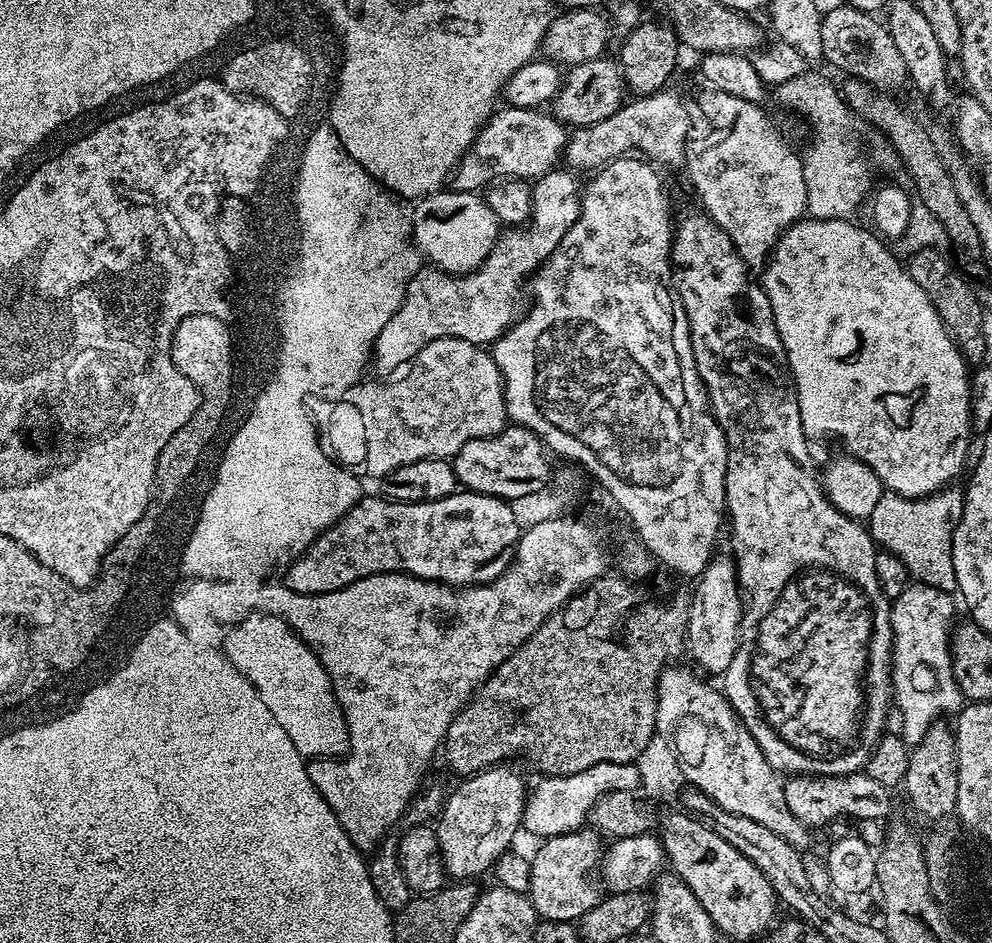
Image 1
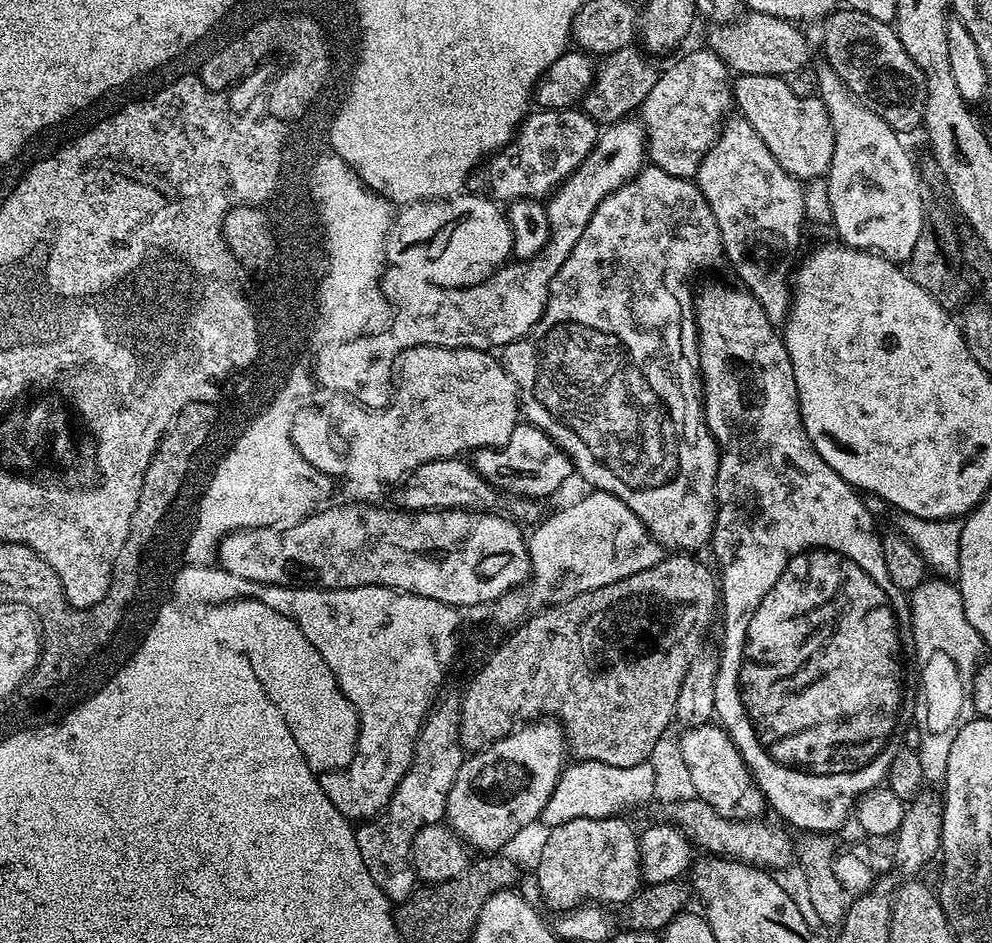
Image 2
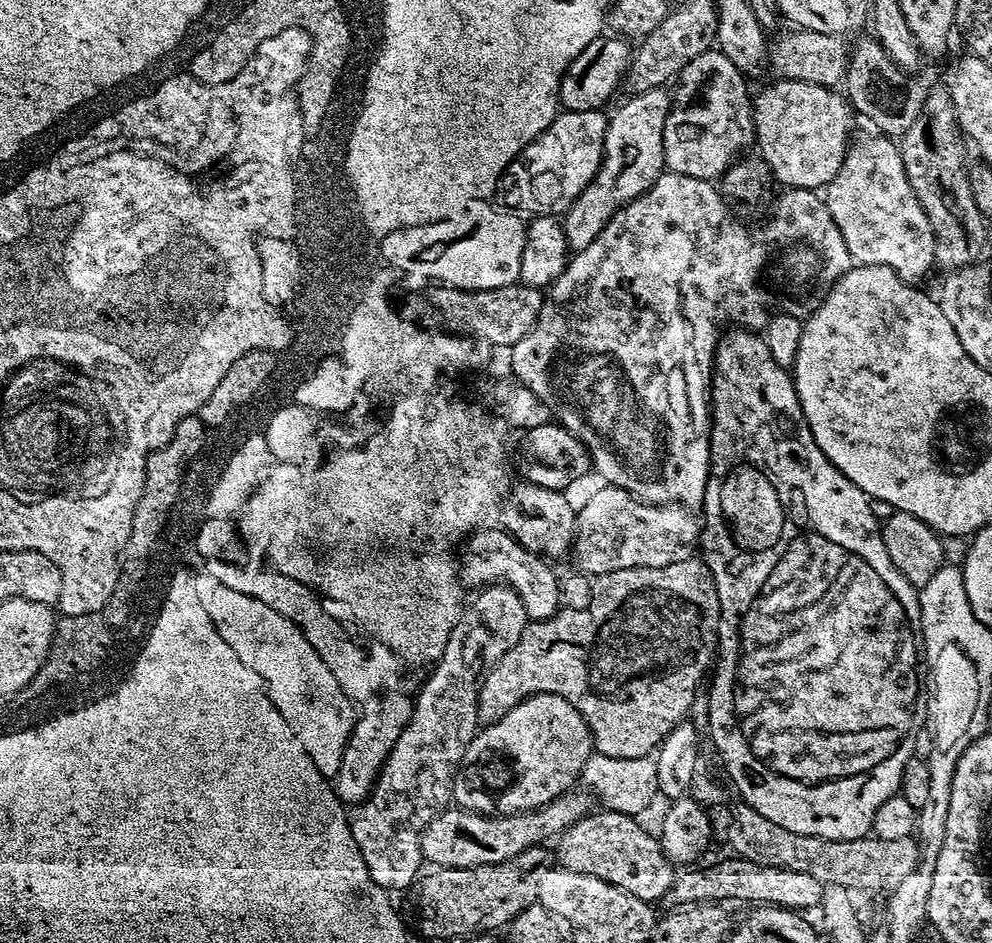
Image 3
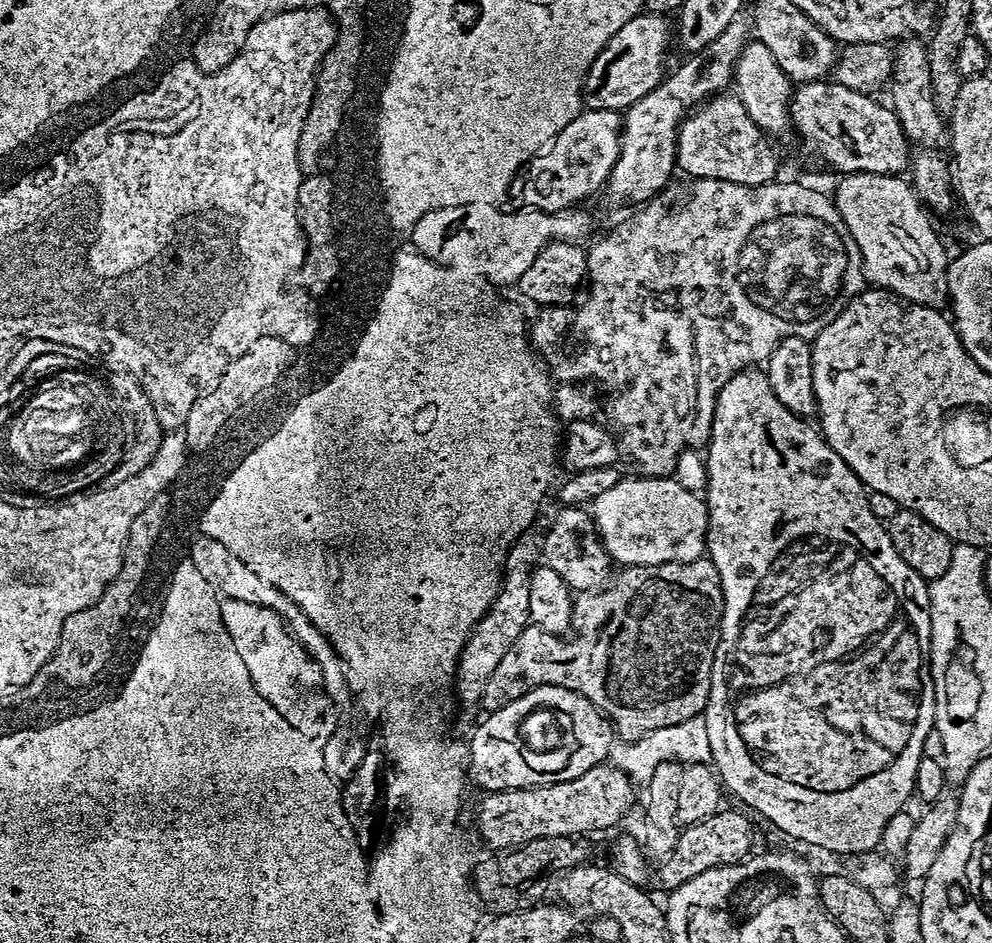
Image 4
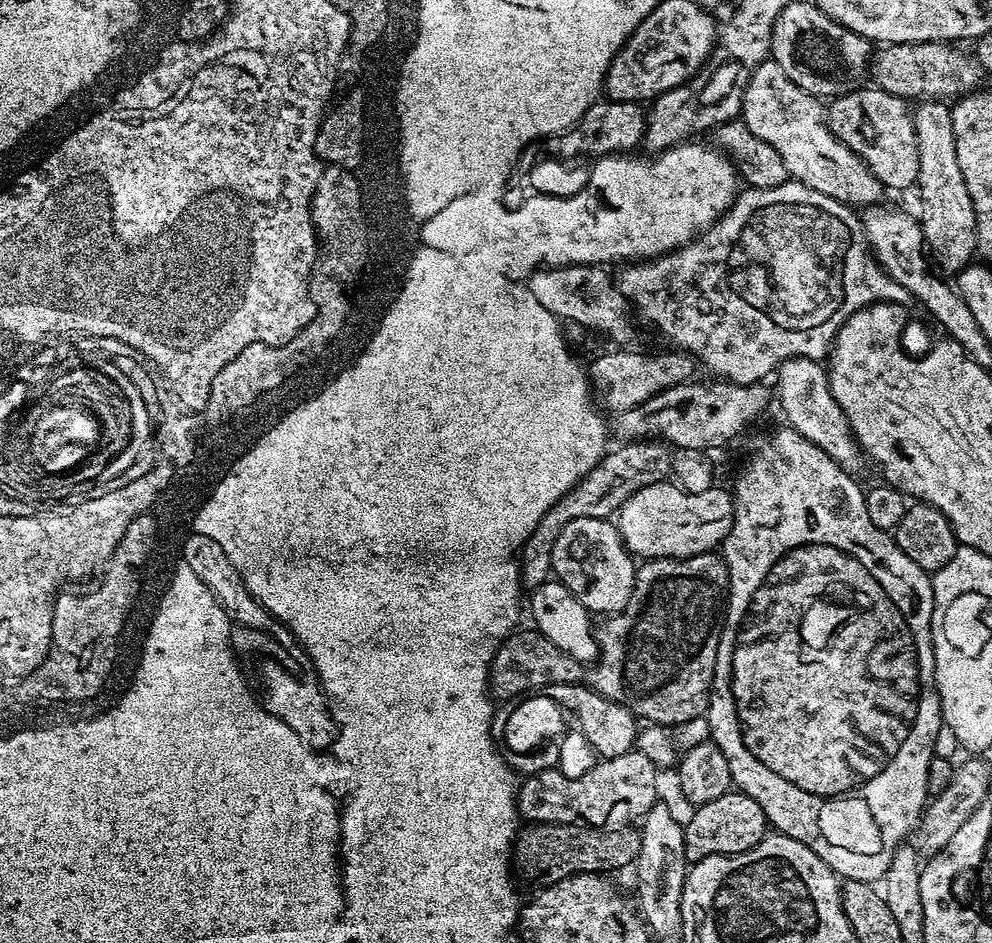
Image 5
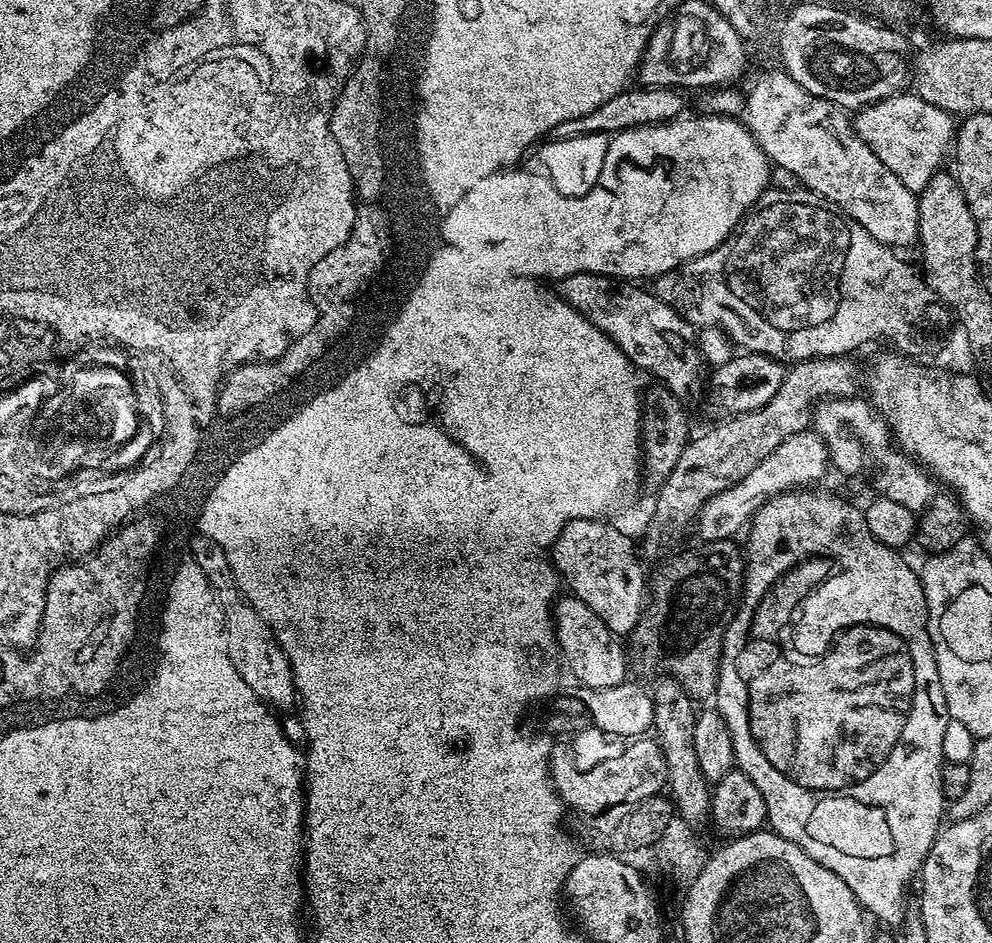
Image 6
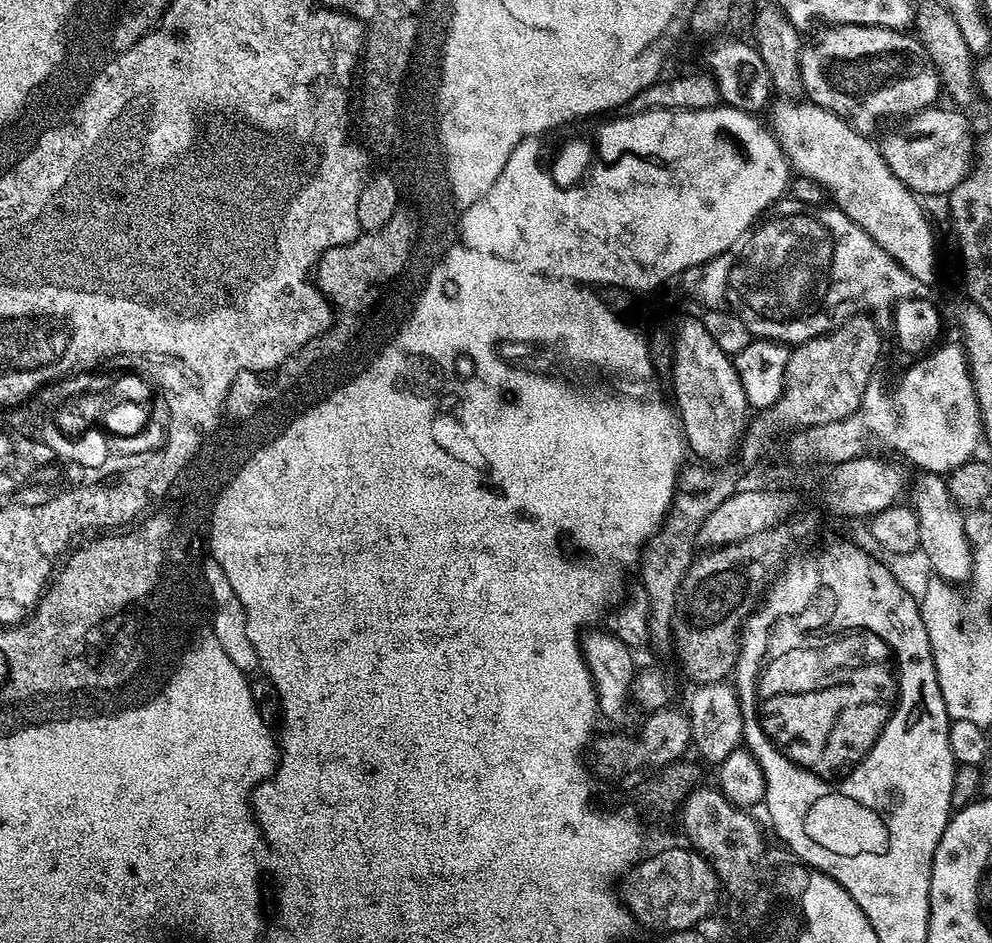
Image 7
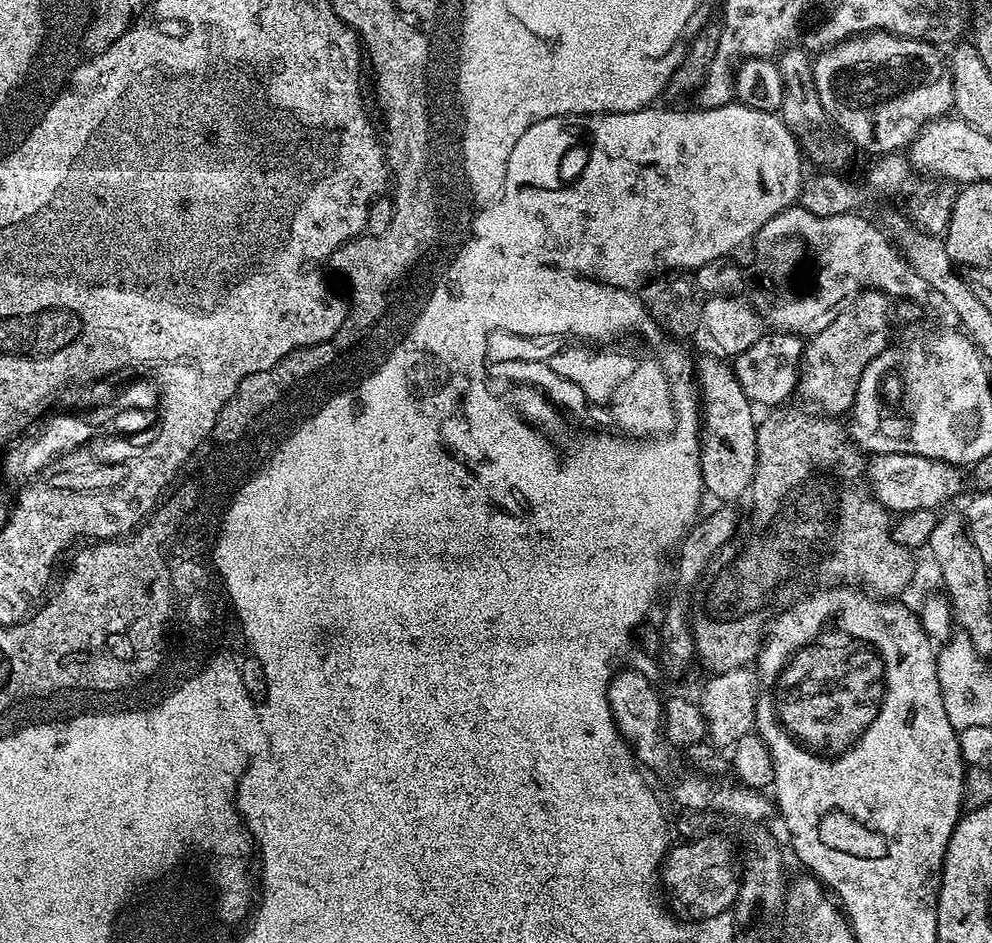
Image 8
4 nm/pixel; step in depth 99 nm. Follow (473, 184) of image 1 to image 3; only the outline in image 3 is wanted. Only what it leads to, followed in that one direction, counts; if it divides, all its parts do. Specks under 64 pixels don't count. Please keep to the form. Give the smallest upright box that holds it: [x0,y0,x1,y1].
[494,110,608,217]

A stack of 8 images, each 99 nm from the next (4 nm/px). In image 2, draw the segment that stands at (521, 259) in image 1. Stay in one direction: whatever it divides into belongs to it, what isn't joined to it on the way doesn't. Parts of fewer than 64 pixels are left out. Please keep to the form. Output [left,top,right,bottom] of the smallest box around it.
[386,118,646,350]

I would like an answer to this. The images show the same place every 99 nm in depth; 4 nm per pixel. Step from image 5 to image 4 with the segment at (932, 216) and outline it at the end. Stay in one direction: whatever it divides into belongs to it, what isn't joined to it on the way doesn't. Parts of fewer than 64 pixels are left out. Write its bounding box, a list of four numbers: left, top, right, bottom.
[890,38,946,146]

